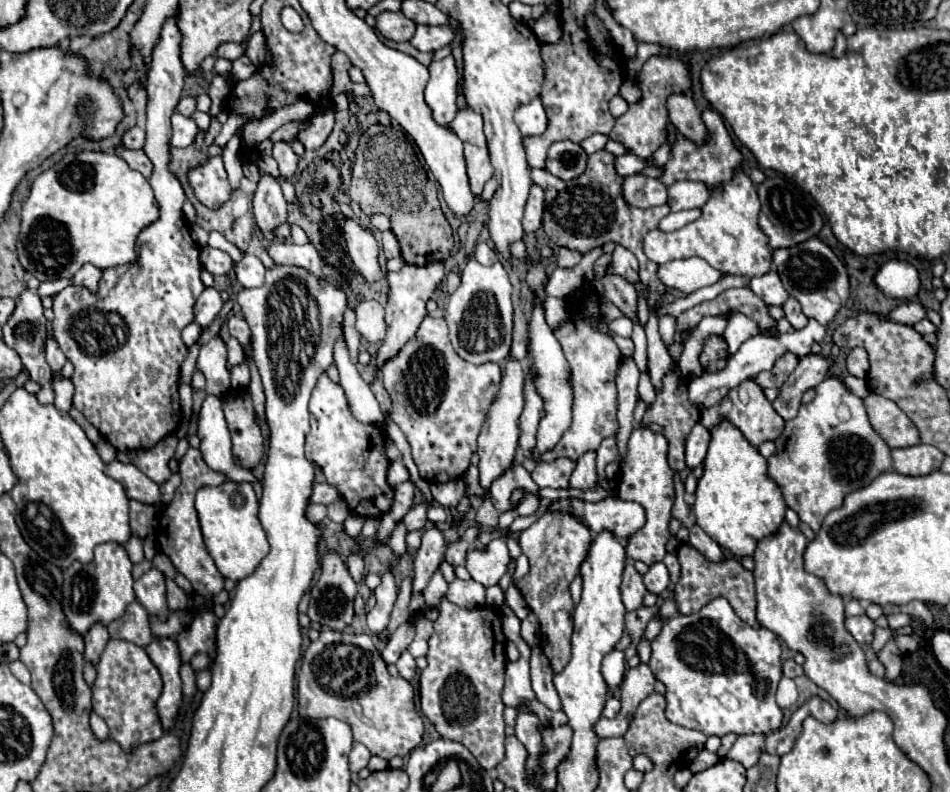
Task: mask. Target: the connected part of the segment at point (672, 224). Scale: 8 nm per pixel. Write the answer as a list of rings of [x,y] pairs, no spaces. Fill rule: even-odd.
[[[688,209],[688,211],[670,213],[670,215],[666,215],[666,217],[660,221],[658,229],[660,229],[660,231],[676,231],[676,229],[684,227],[686,223],[696,221],[698,217],[700,217],[700,209]]]

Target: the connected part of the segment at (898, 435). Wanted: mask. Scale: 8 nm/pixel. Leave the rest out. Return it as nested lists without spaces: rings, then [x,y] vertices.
[[[870,393],[864,399],[864,407],[868,413],[868,419],[876,433],[886,441],[890,449],[896,447],[912,447],[920,443],[916,425],[908,419],[908,415],[890,399]]]

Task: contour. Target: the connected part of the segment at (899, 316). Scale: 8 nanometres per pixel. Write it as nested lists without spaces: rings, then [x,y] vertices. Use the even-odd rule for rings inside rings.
[[[908,301],[908,303],[902,303],[898,305],[896,309],[892,309],[886,319],[890,321],[896,321],[896,323],[902,323],[902,325],[916,325],[918,321],[922,321],[926,317],[926,309],[918,303],[918,301]]]

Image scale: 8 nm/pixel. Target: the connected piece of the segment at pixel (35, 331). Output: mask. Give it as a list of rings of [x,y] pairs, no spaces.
[[[26,289],[22,293],[22,297],[16,301],[16,309],[14,309],[12,317],[4,325],[4,343],[18,353],[18,357],[22,359],[22,365],[28,371],[30,379],[36,381],[36,383],[40,383],[40,385],[50,383],[50,379],[52,379],[52,369],[50,369],[50,365],[44,359],[46,317],[44,317],[42,311],[44,311],[44,307],[42,307],[42,301],[40,301],[38,293],[32,291],[32,289]]]

